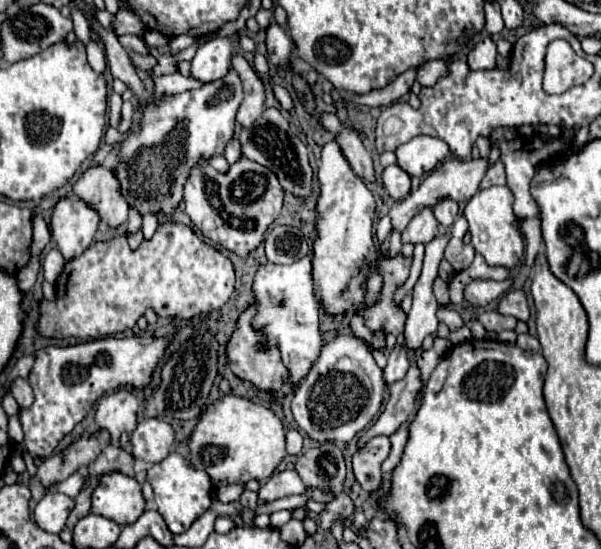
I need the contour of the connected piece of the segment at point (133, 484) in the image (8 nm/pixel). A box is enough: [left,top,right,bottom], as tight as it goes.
[92,473,146,527]

